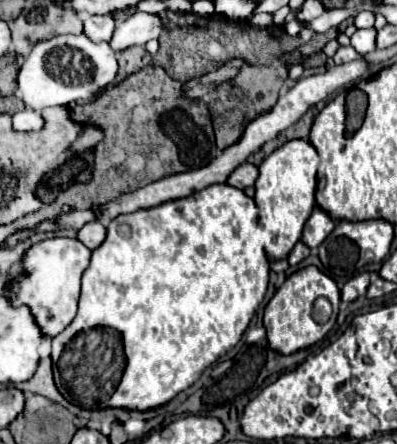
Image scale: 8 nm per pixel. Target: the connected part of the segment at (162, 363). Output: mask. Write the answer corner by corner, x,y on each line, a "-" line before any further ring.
216,183
216,185
210,185
202,191
196,191
192,193
190,197
184,197
184,199
176,199
176,201
166,201
158,207
150,207
150,209
138,209
134,213
128,213
128,215
118,215
116,219
112,219
108,223
108,231
106,231
106,241
92,251
92,259
90,259
90,265
88,269
84,271
84,277
82,277
82,295
80,295
80,305
78,305
78,315
74,317
74,321
60,333
52,339
52,351
51,357
54,370
54,382
63,395
63,397
75,404
70,397
70,391
66,387
66,383
60,377
60,371
57,368
57,362
62,355
66,345
72,340
76,333
93,329
94,327
110,327
122,333
122,339
124,339
124,351
125,355
130,355
130,363
126,363
120,385
116,387
116,391
106,402
98,405
99,408
113,407
113,408
126,408
126,409
138,409
138,411
146,411
146,409
156,409
164,403
168,403
172,397
176,397
182,389
190,387
198,377
200,373
216,363
222,355
226,355
242,337
242,333
246,331
250,319
254,317
260,301
264,299
264,293
268,289
268,273
270,273
270,263
268,263
268,257
266,257
266,251
262,247
262,241
260,241
260,223
258,223
258,207
254,203
252,197
248,197
242,189
238,187
232,187
228,183

